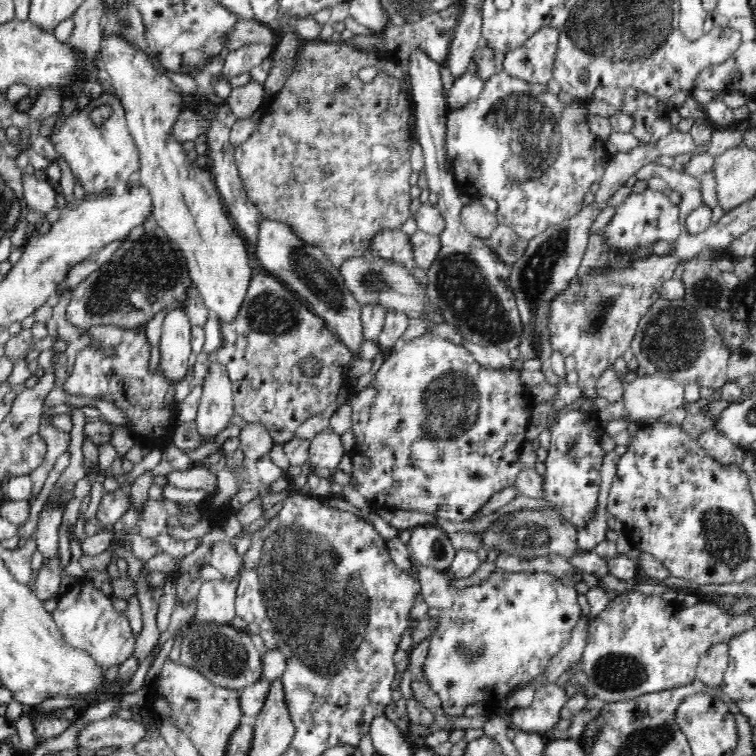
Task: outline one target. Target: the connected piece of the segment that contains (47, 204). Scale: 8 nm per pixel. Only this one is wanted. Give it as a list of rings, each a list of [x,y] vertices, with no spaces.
[[[22,173],[22,185],[24,185],[22,201],[25,207],[46,215],[56,208],[57,192],[46,180],[38,180],[34,175]]]

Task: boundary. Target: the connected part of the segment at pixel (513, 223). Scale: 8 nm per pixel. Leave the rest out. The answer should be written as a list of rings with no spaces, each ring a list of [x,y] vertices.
[[[554,27],[541,28],[538,32],[530,36],[520,48],[514,48],[514,50],[505,53],[503,70],[495,73],[494,76],[485,81],[483,92],[477,100],[466,104],[465,108],[460,108],[458,111],[449,111],[447,114],[445,147],[448,161],[451,162],[453,167],[451,173],[455,176],[457,186],[460,186],[464,190],[464,195],[467,196],[469,194],[482,194],[482,196],[494,198],[498,204],[495,216],[499,225],[509,227],[515,234],[520,235],[527,241],[541,234],[550,226],[561,224],[563,221],[569,220],[576,216],[576,214],[579,214],[580,210],[585,208],[582,203],[584,196],[588,194],[590,186],[602,178],[612,156],[608,153],[604,143],[589,128],[587,110],[581,108],[579,104],[572,104],[572,106],[563,104],[558,100],[559,96],[555,96],[548,90],[546,85],[553,78],[553,66],[555,64],[557,46],[558,30],[555,30]]]

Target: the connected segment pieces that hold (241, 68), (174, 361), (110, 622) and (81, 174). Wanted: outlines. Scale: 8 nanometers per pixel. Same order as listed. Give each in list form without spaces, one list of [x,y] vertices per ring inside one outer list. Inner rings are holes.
[[[246,44],[236,50],[228,51],[225,55],[222,75],[224,78],[234,78],[241,74],[251,72],[254,66],[258,66],[269,58],[274,50],[270,44]]]
[[[180,308],[166,313],[162,324],[159,341],[162,371],[176,384],[184,380],[188,371],[192,326],[188,313]]]
[[[78,577],[78,581],[66,593],[59,595],[58,606],[51,612],[51,616],[63,641],[85,654],[90,654],[90,658],[104,671],[111,666],[121,665],[133,656],[136,637],[132,634],[126,613],[118,612],[111,598],[93,586],[86,577]]]
[[[102,93],[91,100],[84,110],[74,110],[72,114],[58,114],[53,122],[56,124],[50,135],[50,142],[58,155],[64,157],[73,177],[77,178],[85,192],[104,194],[105,191],[115,190],[117,187],[130,183],[130,176],[140,169],[139,151],[130,135],[124,108],[113,94]],[[101,105],[108,105],[112,115],[100,127],[92,122],[90,112]]]

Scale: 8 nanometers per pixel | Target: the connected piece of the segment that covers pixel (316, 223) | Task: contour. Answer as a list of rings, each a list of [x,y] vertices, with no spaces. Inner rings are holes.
[[[304,41],[304,46],[300,47],[302,47],[302,50],[300,50],[300,54],[296,54],[291,64],[290,74],[288,74],[282,90],[278,92],[276,98],[273,98],[264,106],[262,120],[260,120],[258,128],[254,130],[254,134],[246,142],[236,146],[234,157],[236,158],[236,164],[238,164],[238,172],[245,191],[248,193],[249,200],[257,206],[259,214],[264,219],[278,221],[288,226],[306,244],[316,245],[329,258],[334,268],[340,270],[340,265],[344,260],[367,253],[367,246],[370,245],[372,236],[380,233],[383,229],[400,229],[410,217],[409,209],[412,199],[410,199],[411,186],[408,183],[408,178],[412,174],[410,163],[412,153],[410,131],[412,104],[403,94],[400,86],[401,80],[390,78],[384,72],[380,72],[376,78],[372,78],[372,82],[362,82],[358,78],[358,70],[362,70],[366,66],[376,66],[376,62],[380,59],[376,58],[374,54],[370,54],[370,49],[354,50],[352,44],[340,46],[340,43],[334,42],[310,44],[307,41]],[[340,84],[346,84],[347,88],[342,91],[338,90]]]

